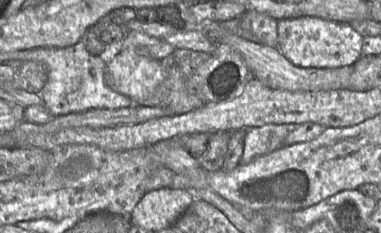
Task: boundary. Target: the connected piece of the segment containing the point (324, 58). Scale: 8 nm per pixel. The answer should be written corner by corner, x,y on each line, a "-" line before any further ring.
310,16
280,19
277,33
277,48
298,67
339,68
354,64
362,56
363,36
348,23

